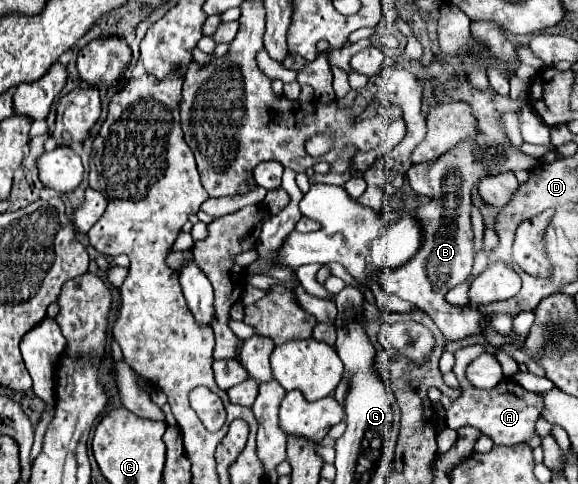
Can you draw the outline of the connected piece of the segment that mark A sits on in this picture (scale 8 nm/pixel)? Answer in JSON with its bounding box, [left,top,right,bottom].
[445,344,541,448]

